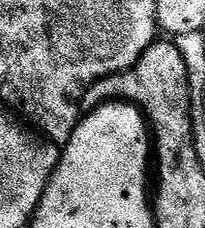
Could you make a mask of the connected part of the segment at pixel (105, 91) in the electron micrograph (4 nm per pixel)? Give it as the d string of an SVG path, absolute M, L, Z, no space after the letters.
M165 41L152 42L142 50L130 69L113 76L103 77L93 84L86 86L77 101L77 107L83 113L91 112L112 101L125 100L133 104L148 117L150 122L155 121L156 125L171 131L180 130L182 116L177 116L177 97L180 95L180 87L183 83L185 67L179 52L171 43Z

